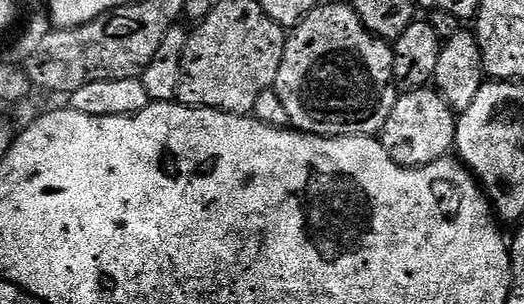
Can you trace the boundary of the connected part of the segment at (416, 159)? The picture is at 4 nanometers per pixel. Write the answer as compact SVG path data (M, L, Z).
M433 87L416 88L403 92L388 114L380 139L389 156L406 168L428 165L443 159L455 147L456 113L446 105L446 100Z

